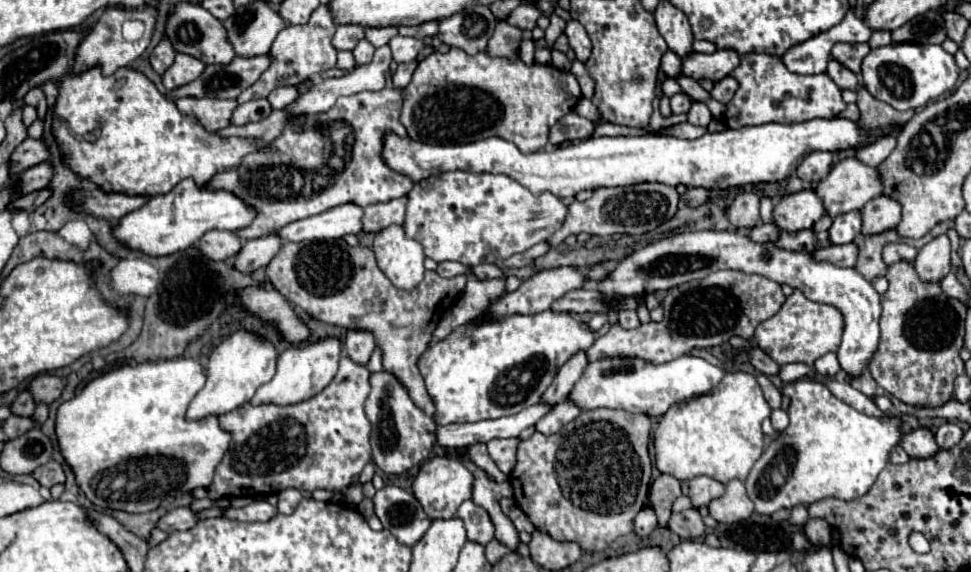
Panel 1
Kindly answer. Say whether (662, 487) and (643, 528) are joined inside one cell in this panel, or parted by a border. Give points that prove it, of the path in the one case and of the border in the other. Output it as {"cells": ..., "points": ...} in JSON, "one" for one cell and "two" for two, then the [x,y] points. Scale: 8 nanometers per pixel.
{"cells":"two","points":[[649,502],[652,503],[655,508],[658,525]]}

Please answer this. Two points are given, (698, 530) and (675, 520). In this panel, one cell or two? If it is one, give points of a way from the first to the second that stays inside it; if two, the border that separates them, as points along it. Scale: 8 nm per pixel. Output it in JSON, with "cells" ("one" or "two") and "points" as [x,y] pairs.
{"cells":"one","points":[[687,525]]}

